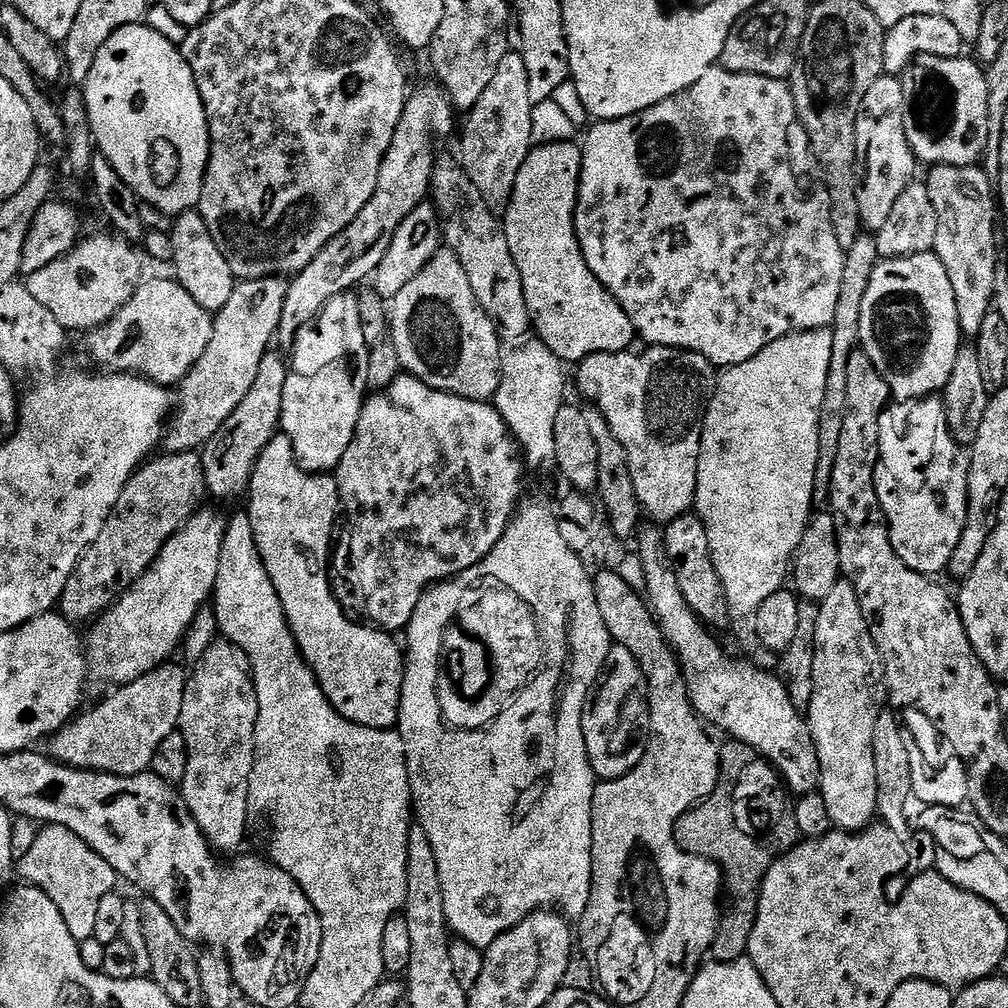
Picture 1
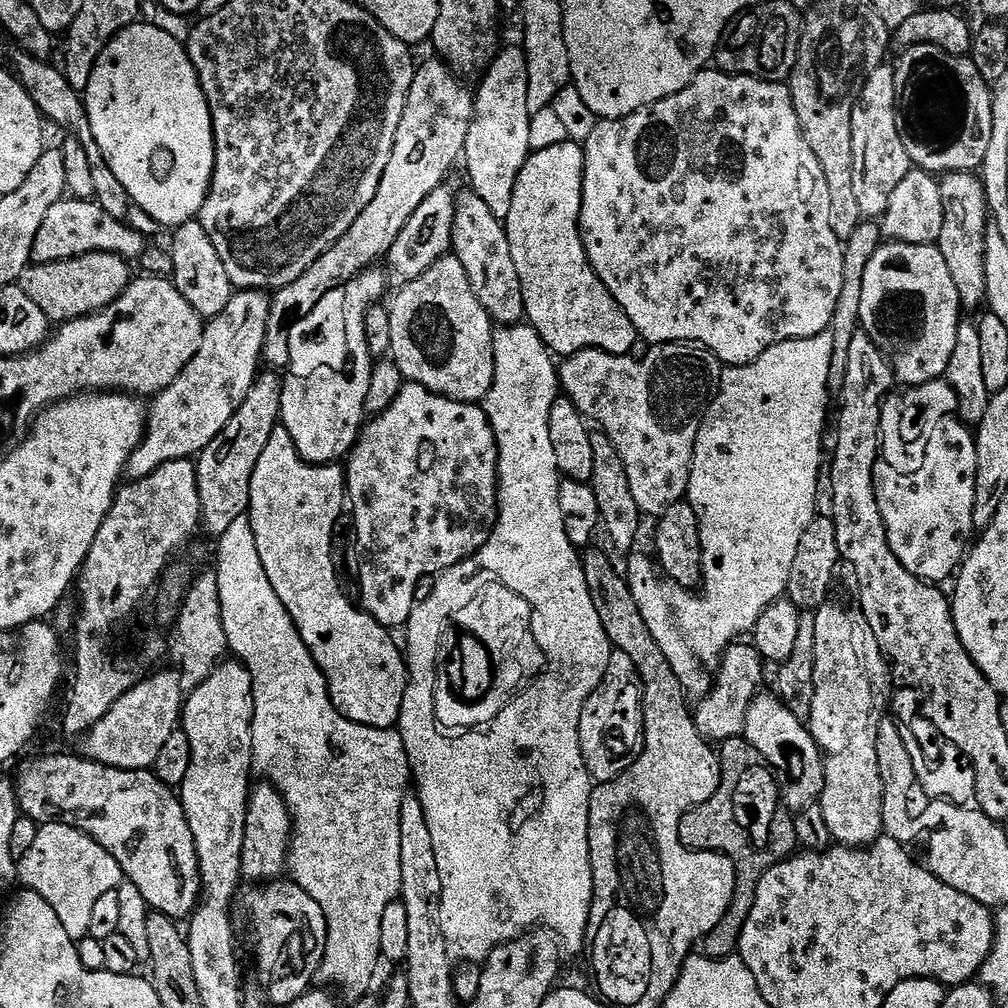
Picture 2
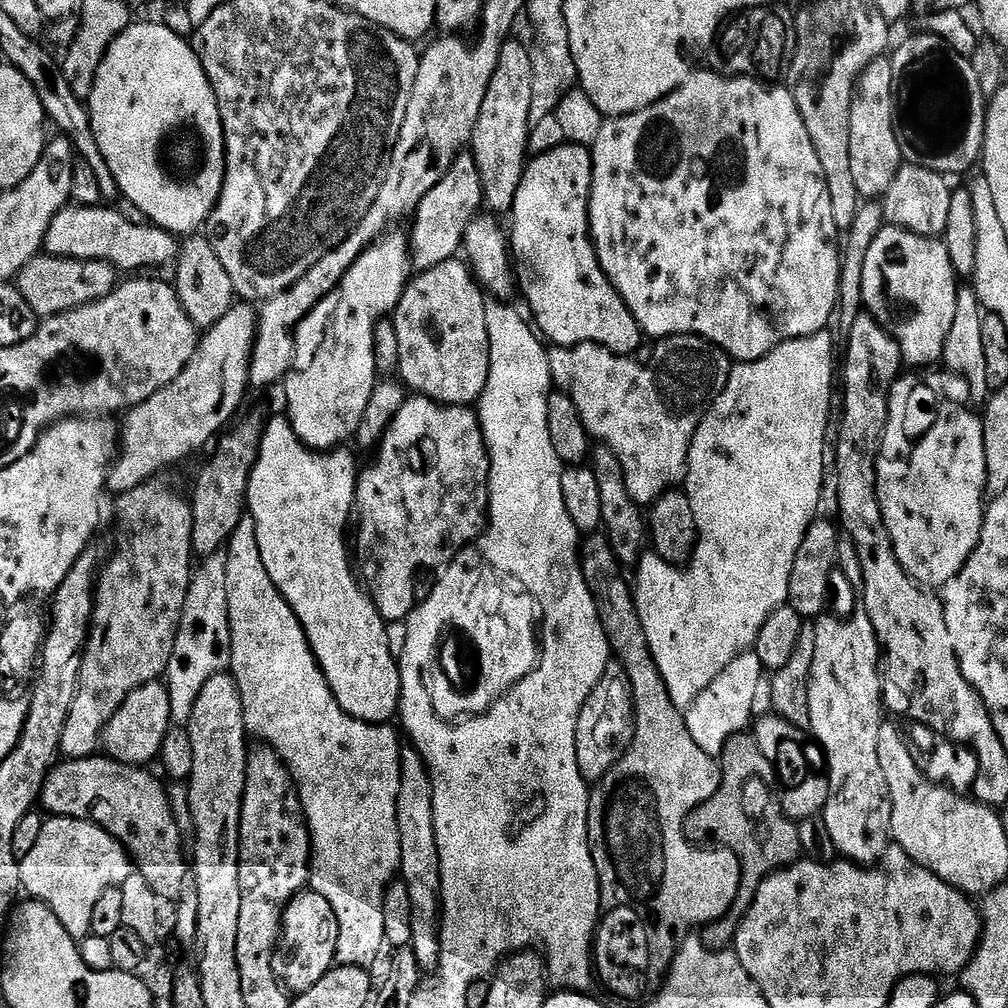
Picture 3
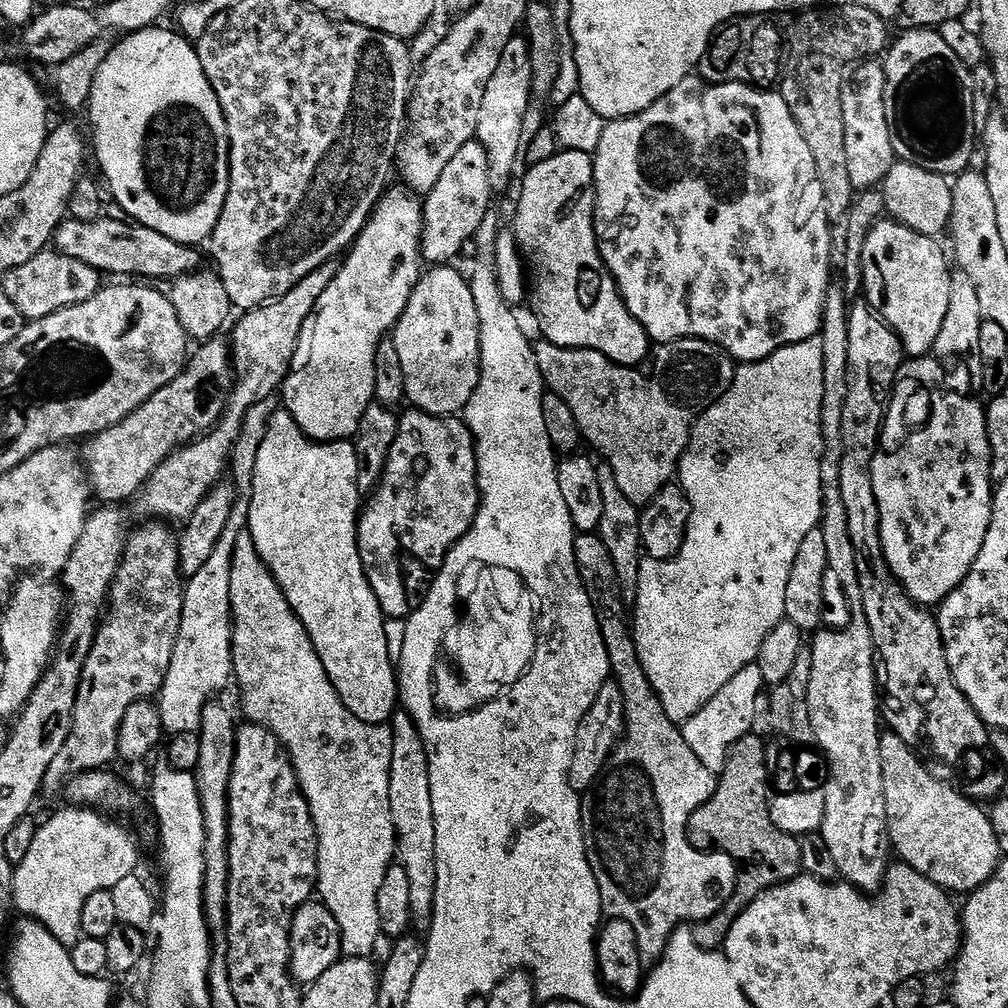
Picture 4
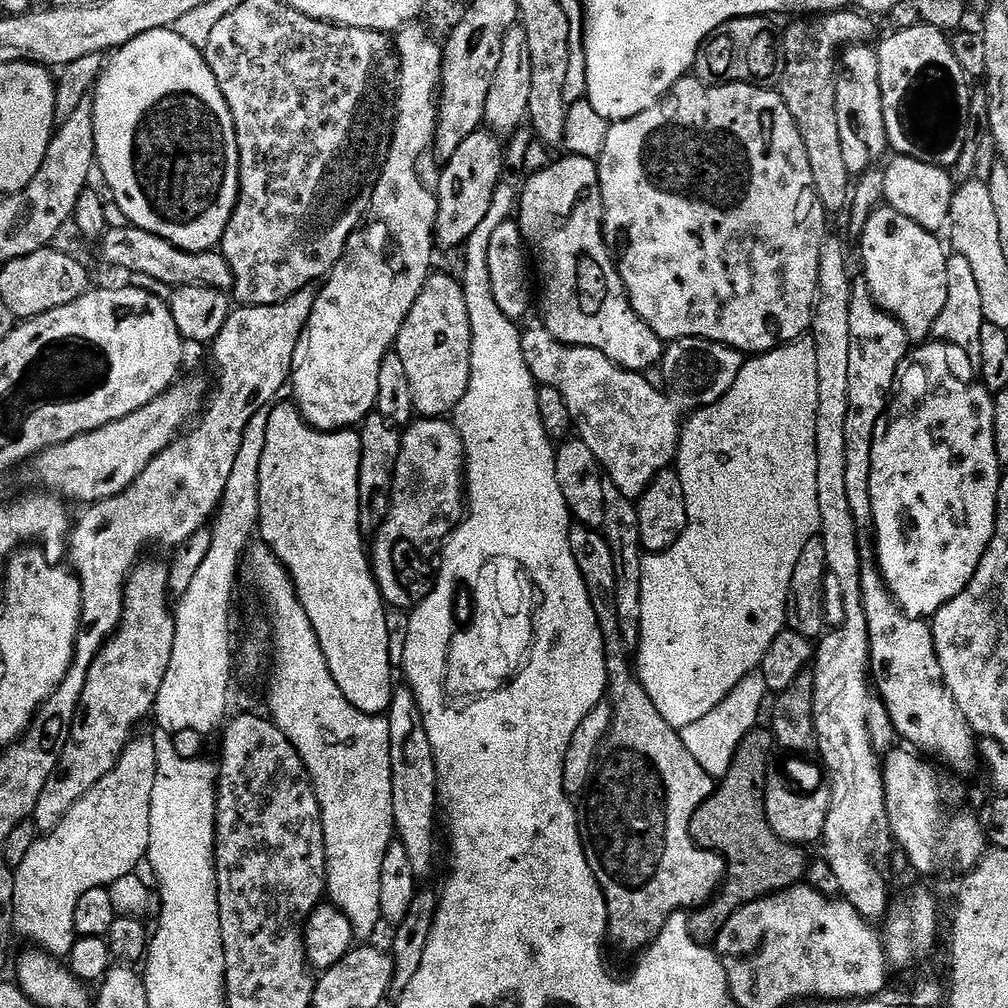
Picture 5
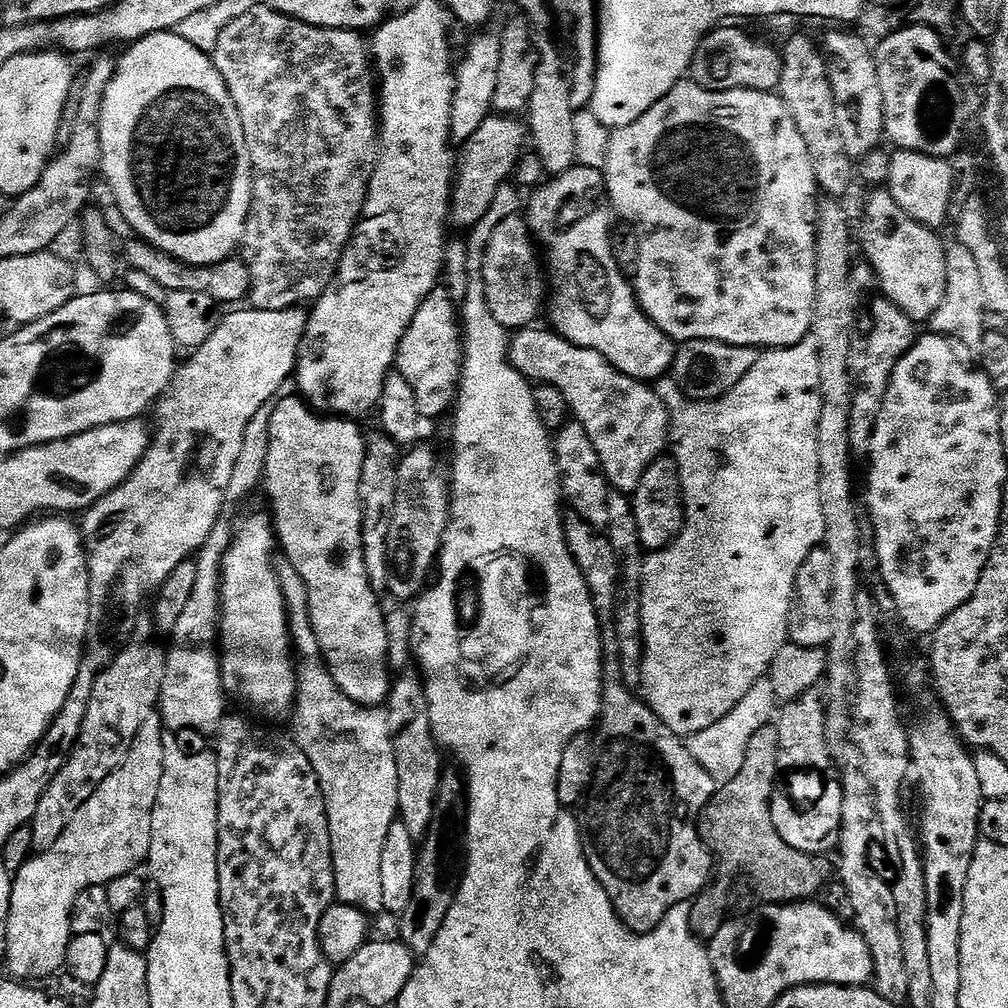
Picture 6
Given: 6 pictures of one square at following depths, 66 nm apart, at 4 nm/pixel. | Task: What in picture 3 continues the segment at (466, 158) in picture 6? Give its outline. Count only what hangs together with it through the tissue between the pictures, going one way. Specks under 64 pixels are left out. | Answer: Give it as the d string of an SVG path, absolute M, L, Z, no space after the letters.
M461 154L452 163L442 182L438 182L438 186L434 186L434 190L430 190L430 194L426 194L426 198L422 198L422 202L416 207L414 219L411 221L412 232L410 231L413 269L417 273L425 272L453 259L461 251L464 235L483 204L484 191L476 159L470 154Z

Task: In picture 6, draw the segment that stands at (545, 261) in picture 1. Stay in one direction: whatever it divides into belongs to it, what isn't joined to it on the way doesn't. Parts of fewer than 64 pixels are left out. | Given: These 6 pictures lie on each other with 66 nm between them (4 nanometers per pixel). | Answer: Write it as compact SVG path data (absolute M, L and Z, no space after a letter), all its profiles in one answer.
M573 166L545 179L529 196L532 197L526 200L526 219L546 261L546 280L550 285L546 312L552 315L551 327L576 347L589 348L602 354L602 358L609 360L619 372L630 378L655 382L667 377L672 359L676 357L677 345L641 310L629 277L627 280L623 276L622 267L615 261L612 253L614 212L610 207L603 171Z

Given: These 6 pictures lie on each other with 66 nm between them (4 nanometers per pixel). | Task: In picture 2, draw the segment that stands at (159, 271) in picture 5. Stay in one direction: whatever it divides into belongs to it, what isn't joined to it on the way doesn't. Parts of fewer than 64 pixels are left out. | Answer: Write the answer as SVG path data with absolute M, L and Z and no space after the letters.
M65 198L54 202L50 210L46 210L46 222L38 230L38 238L34 238L32 264L53 264L63 260L73 260L91 252L109 252L120 256L123 260L135 262L144 252L146 237L138 233L125 221L114 218L114 214L106 214L102 206L91 200L73 200Z

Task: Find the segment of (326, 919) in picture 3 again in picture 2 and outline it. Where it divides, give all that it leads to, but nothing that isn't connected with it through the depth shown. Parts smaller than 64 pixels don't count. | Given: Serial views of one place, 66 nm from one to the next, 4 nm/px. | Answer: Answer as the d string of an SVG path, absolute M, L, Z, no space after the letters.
M281 878L267 886L253 888L256 889L248 896L248 912L252 915L252 928L256 931L256 972L260 975L258 984L266 990L267 999L271 1003L273 1000L276 1004L290 1006L299 996L309 991L317 979L328 941L326 914L322 914L322 906L314 902L314 898L306 894L306 890L287 879Z

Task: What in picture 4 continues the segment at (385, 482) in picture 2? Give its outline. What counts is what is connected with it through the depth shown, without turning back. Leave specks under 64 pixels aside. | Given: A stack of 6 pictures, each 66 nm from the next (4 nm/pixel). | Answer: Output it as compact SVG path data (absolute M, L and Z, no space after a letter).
M408 410L400 416L400 429L398 430L398 438L394 438L394 446L390 450L390 458L386 462L386 470L384 477L381 478L379 484L376 485L371 493L372 501L363 505L360 513L360 522L356 529L356 541L360 547L360 557L362 558L362 566L366 570L366 578L370 582L370 586L374 590L374 598L378 598L378 606L384 611L385 617L389 621L403 621L409 615L410 603L408 604L408 592L404 589L404 576L400 573L400 555L405 552L408 556L413 556L416 560L421 560L426 567L431 570L439 569L448 557L450 549L456 545L460 539L472 529L472 524L476 520L476 515L480 509L480 487L478 486L478 466L476 465L476 439L473 438L472 432L463 419L453 418L450 416L431 416L428 412L419 410Z

